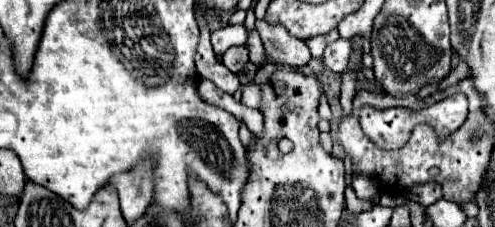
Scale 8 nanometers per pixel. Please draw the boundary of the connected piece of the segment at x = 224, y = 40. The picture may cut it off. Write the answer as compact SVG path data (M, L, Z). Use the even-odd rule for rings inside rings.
M229 25L229 27L219 29L211 35L215 55L223 55L233 45L245 45L245 41L247 41L245 25Z

